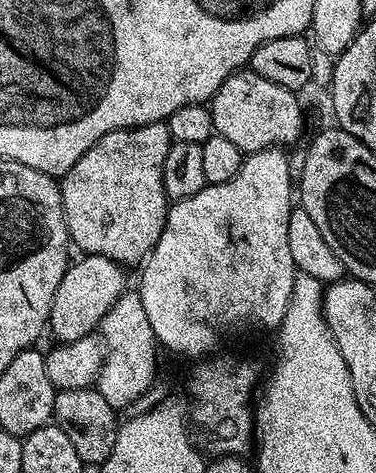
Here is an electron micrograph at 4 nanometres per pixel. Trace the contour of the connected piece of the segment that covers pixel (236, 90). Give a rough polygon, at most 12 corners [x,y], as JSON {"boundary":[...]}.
{"boundary":[[237,70],[210,100],[215,133],[244,155],[303,134],[292,91]]}

